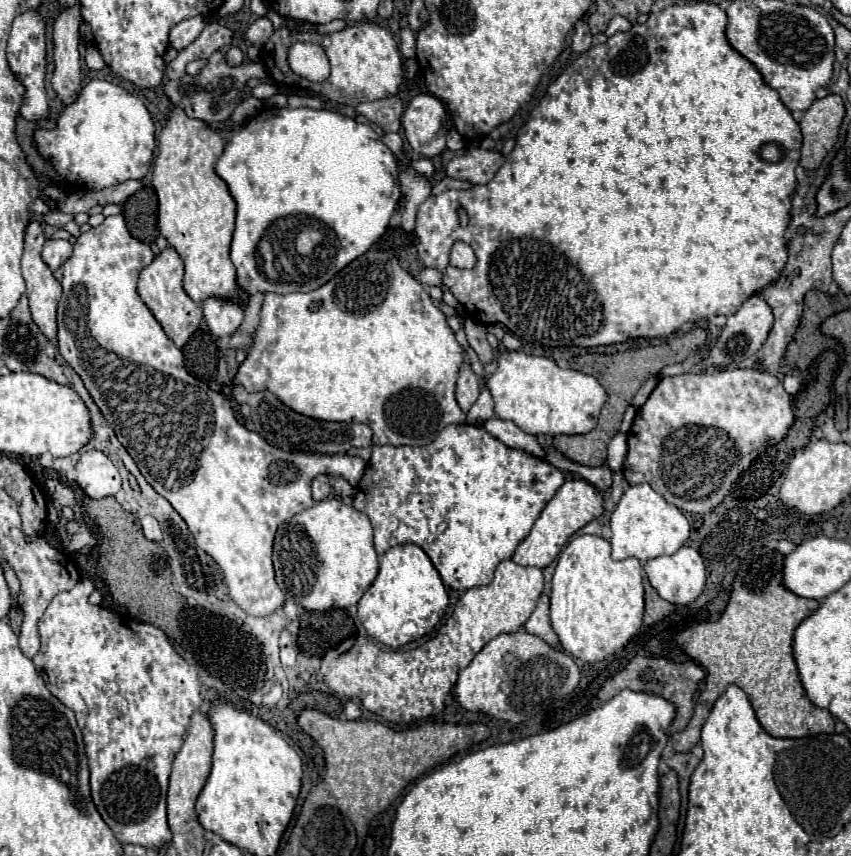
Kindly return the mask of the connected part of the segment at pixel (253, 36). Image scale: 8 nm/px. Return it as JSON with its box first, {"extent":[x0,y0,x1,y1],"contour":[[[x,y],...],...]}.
{"extent":[241,17,274,48],"contour":[[[267,17],[257,19],[241,37],[249,39],[250,43],[263,48],[267,40],[274,33],[271,21]]]}

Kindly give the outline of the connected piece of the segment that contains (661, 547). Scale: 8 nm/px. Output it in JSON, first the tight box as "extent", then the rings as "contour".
{"extent":[610,483,690,563],"contour":[[[648,483],[628,487],[610,517],[612,529],[612,557],[628,559],[636,557],[642,563],[660,555],[674,555],[690,537],[690,523],[684,513],[666,503]]]}

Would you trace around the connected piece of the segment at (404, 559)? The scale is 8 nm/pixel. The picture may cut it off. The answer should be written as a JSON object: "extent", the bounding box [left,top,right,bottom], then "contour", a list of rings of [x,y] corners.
{"extent":[358,543,448,649],"contour":[[[414,543],[396,545],[380,559],[380,573],[358,601],[358,619],[370,637],[386,647],[398,649],[430,633],[448,609],[448,593],[430,557]]]}

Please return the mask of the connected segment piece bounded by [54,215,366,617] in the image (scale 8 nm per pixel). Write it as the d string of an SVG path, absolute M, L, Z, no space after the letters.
M122 215L106 217L102 225L82 233L74 243L72 257L54 271L54 277L64 289L58 305L58 351L82 377L92 399L146 481L172 503L192 531L196 545L218 563L232 601L248 615L266 617L280 611L286 601L272 567L276 529L298 511L312 507L310 483L316 475L342 475L356 487L364 475L366 463L352 455L288 453L268 445L258 433L240 425L230 401L222 393L212 391L204 381L188 375L182 351L142 303L136 281L138 273L152 263L152 259L154 253L150 245L130 235Z

